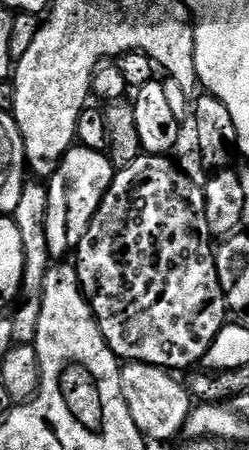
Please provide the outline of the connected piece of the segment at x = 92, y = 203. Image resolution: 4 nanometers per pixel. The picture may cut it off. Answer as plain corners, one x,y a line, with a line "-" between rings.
75,144
62,157
46,187
46,230
51,259
62,260
77,251
80,240
84,240
84,232
88,232
88,224
92,224
92,216
96,216
115,173
116,167
111,162
109,153
101,150

